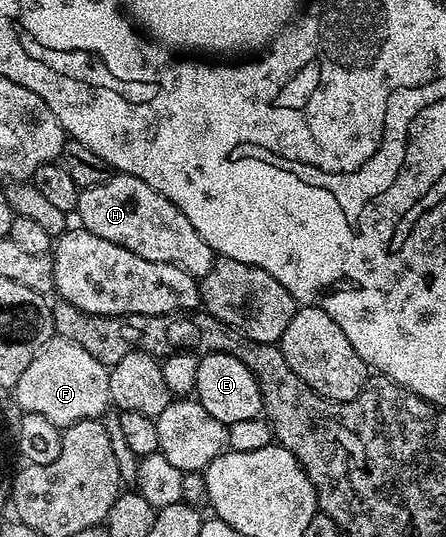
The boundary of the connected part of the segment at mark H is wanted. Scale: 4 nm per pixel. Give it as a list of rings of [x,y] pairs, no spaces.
[[[116,172],[106,181],[82,190],[78,217],[86,232],[109,239],[109,243],[117,243],[133,255],[141,255],[141,259],[181,267],[196,279],[202,279],[215,266],[217,254],[201,239],[197,227],[165,195],[128,173]]]

